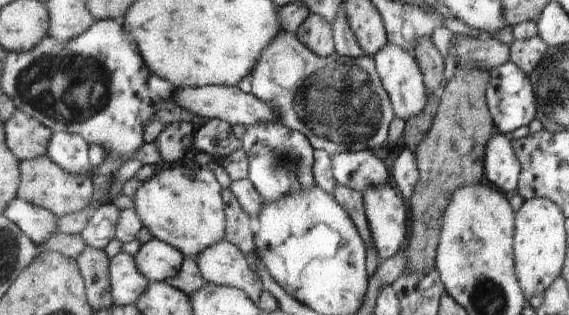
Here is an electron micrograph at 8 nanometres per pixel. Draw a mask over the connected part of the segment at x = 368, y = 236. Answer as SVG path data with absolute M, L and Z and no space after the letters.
M337 183L334 188L333 195L337 202L349 212L353 222L356 224L360 235L365 241L368 241L368 247L372 246L372 234L370 233L370 226L365 214L364 202L362 194L359 191L350 189Z

